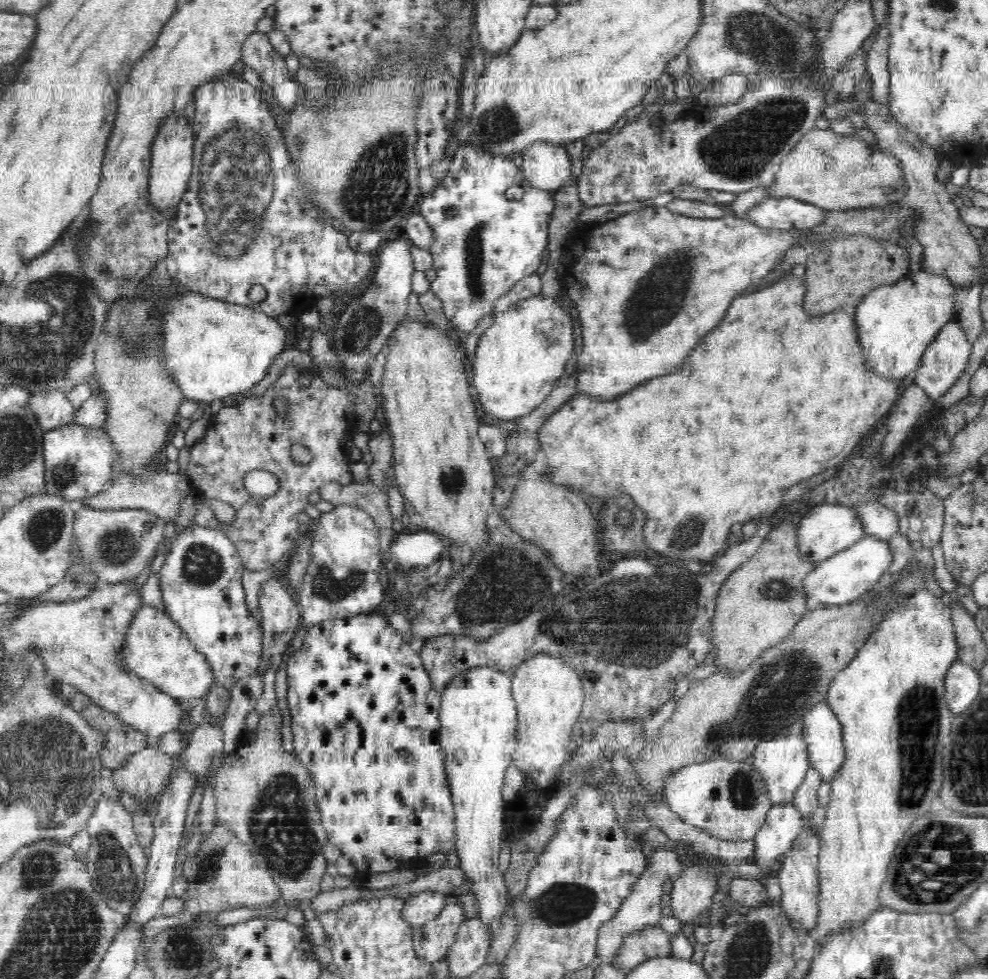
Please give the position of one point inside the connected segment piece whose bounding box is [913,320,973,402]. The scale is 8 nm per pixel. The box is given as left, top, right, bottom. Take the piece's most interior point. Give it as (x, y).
(946, 357)

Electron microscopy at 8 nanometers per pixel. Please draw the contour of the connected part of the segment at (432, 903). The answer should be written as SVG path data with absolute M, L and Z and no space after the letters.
M424 891L407 898L402 910L403 921L413 928L423 927L436 919L450 897L444 893Z

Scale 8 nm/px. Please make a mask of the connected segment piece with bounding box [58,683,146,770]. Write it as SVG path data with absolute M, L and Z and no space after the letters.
M61 683L58 696L60 696L59 699L62 702L69 702L72 709L79 712L84 717L84 720L94 728L95 731L99 730L105 737L104 748L99 752L99 757L101 758L101 763L104 768L110 768L112 770L119 769L124 766L128 758L135 752L146 748L146 736L144 736L143 732L122 722L117 714L110 713L104 708L97 706L89 696L80 692L70 683Z

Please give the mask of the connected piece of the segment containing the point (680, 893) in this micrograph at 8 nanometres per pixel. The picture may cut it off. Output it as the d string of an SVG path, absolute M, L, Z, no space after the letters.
M690 866L684 868L680 878L673 882L670 901L674 917L683 923L696 923L697 918L707 911L712 904L712 895L715 894L715 874L709 866Z

